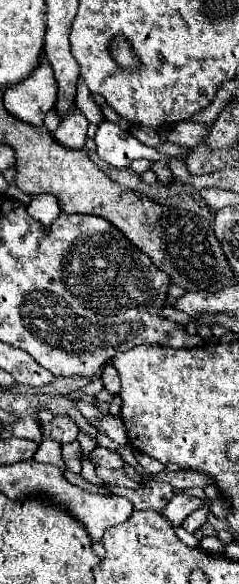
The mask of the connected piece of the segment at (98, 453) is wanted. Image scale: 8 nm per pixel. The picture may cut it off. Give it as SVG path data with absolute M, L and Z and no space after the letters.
M97 445L89 455L81 455L81 459L89 459L95 467L109 467L109 469L121 469L123 467L123 459L119 457L119 453L109 451L101 445Z

